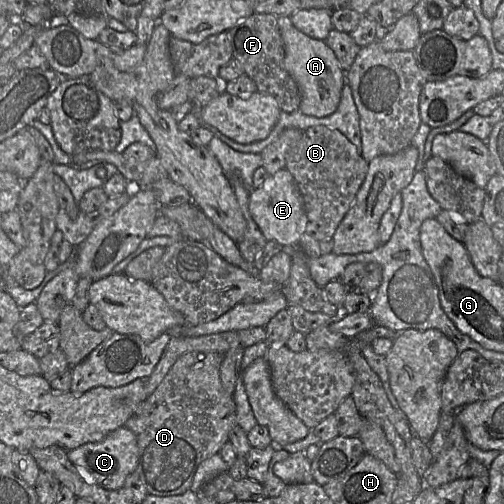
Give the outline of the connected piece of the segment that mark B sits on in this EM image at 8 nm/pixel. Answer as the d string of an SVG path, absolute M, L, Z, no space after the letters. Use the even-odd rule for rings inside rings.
M315 125L303 130L301 138L290 147L285 159L285 169L292 174L303 198L307 216L305 233L318 242L332 239L365 180L368 162L358 154L356 147L339 130L325 125Z

